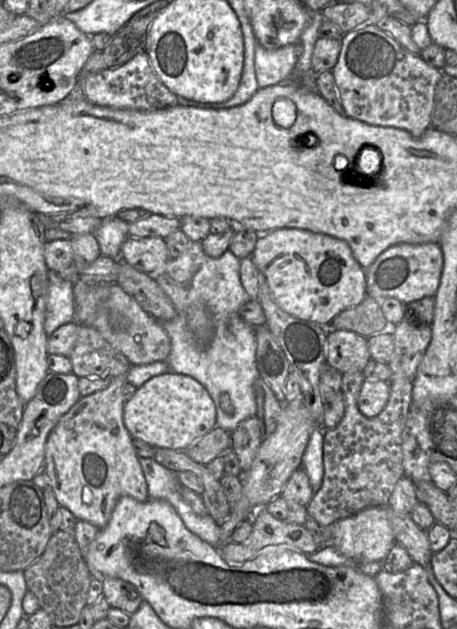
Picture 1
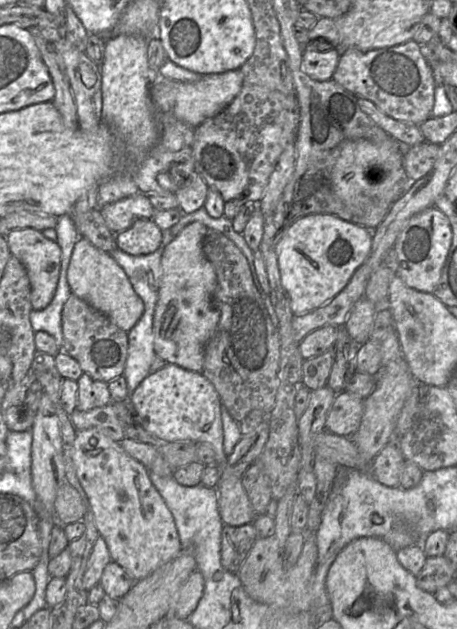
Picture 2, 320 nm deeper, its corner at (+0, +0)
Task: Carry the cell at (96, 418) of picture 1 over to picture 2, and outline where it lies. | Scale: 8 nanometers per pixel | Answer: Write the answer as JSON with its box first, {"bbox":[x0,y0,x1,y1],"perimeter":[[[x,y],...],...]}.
{"bbox":[73,429,182,581],"perimeter":[[[96,429],[76,432],[73,464],[94,514],[95,525],[105,540],[111,559],[119,564],[134,581],[141,580],[175,558],[182,550],[173,515],[152,484],[147,468],[129,456],[120,446]]]}

